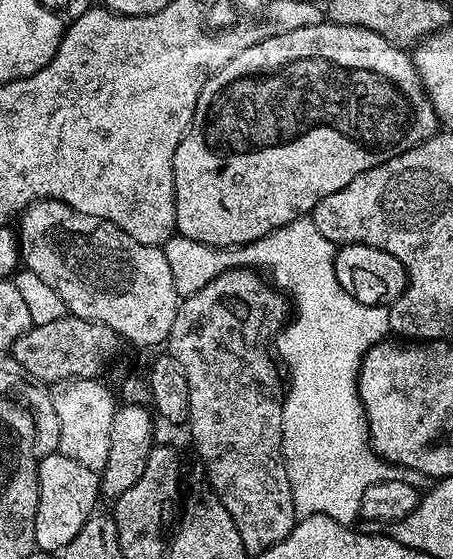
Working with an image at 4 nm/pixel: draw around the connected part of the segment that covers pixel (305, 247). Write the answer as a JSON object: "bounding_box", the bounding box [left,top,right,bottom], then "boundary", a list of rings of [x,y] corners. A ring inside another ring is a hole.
{"bounding_box":[175,217,431,525],"boundary":[[[311,217],[291,221],[255,241],[244,243],[241,247],[208,247],[182,235],[176,236],[176,243],[175,274],[178,296],[199,293],[199,289],[203,289],[215,277],[233,267],[248,267],[268,276],[272,286],[282,293],[287,293],[291,300],[292,315],[277,333],[275,355],[282,364],[289,363],[281,422],[281,456],[285,458],[287,477],[298,516],[322,515],[331,517],[331,521],[353,525],[358,522],[361,514],[363,493],[367,493],[371,485],[379,481],[405,479],[407,485],[418,489],[430,486],[431,479],[426,472],[407,469],[396,463],[386,463],[384,458],[373,450],[369,438],[369,422],[365,420],[365,407],[357,395],[357,374],[365,354],[390,334],[391,311],[385,305],[363,305],[355,301],[355,297],[351,297],[351,293],[347,293],[343,285],[339,285],[335,277],[337,247],[327,237],[323,237],[323,233],[319,233]]]}

